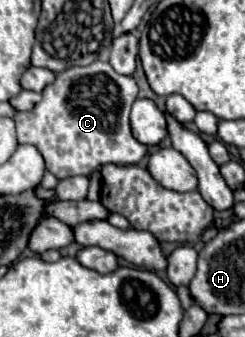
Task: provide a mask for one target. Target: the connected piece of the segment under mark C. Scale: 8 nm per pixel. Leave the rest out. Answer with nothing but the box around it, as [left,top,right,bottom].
[16,60,148,180]

